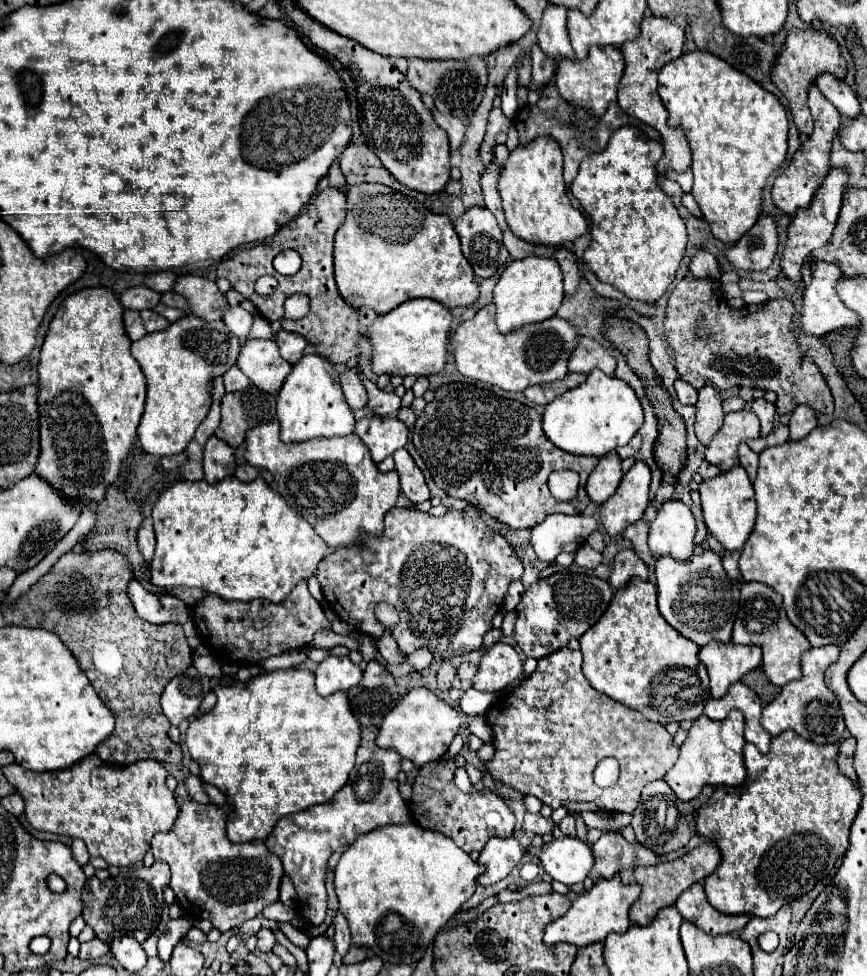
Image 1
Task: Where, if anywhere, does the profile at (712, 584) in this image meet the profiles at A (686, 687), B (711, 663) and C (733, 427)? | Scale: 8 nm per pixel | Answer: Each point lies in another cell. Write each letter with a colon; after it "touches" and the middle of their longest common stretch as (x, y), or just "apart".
A: touches (669, 624)
B: touches (715, 641)
C: apart

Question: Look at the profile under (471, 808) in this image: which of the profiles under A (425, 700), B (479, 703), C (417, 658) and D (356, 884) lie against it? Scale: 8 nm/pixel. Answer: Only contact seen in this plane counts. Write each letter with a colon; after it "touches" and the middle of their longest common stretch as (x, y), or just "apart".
A: touches (428, 762)
B: apart
C: apart
D: touches (443, 835)

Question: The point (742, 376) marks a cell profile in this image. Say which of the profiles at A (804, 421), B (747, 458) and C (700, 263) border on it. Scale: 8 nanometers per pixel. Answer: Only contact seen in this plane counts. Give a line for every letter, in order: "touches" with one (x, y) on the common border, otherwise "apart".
A: touches (808, 406)
B: apart
C: touches (703, 278)

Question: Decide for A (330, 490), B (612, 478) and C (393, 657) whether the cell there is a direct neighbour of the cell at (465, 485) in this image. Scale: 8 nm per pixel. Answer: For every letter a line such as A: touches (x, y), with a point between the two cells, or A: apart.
A: apart
B: touches (586, 481)
C: apart

